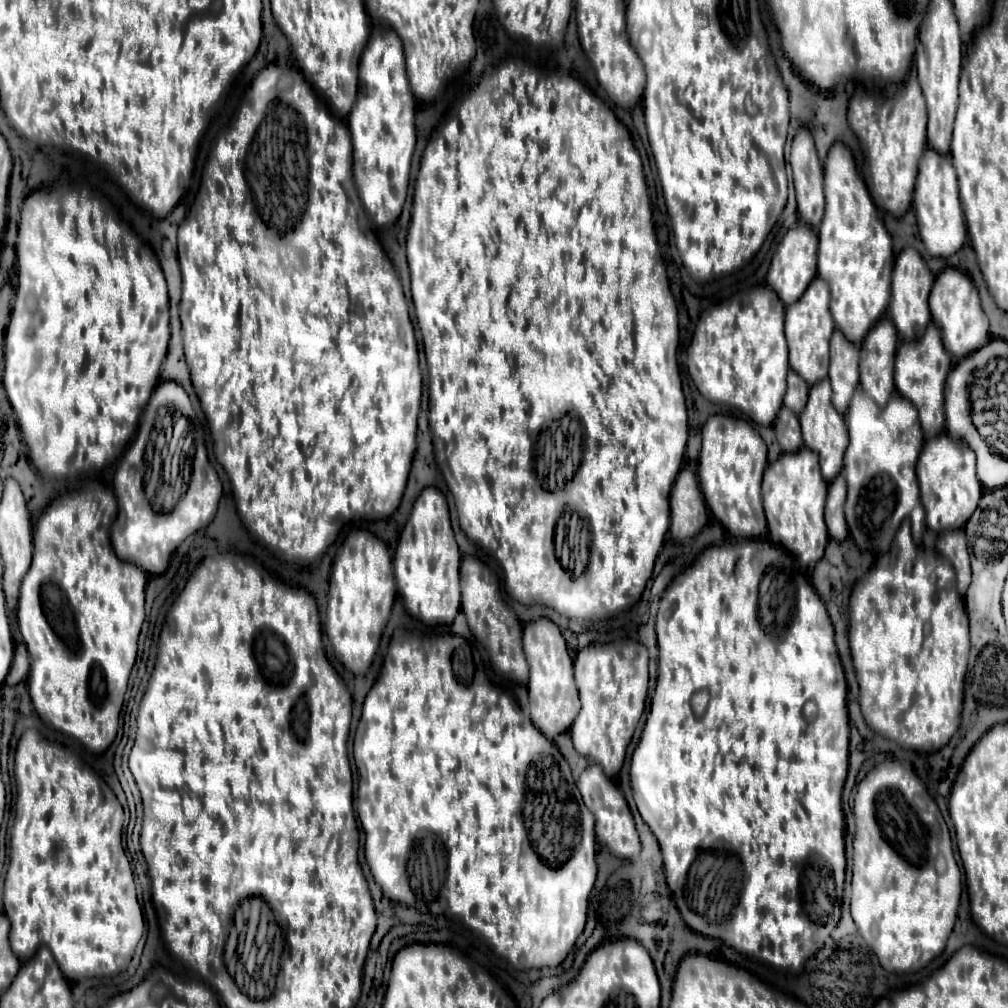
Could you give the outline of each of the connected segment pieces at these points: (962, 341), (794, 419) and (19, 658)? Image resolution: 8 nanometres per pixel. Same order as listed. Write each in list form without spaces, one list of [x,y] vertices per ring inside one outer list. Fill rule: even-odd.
[[[953,266],[945,268],[933,282],[933,288],[929,294],[929,306],[931,306],[933,322],[943,332],[945,348],[955,358],[963,358],[989,342],[989,320],[981,308],[979,290],[965,272]]]
[[[781,406],[777,420],[773,422],[777,442],[783,452],[797,452],[801,444],[801,426],[799,426],[799,416],[791,412],[787,406]]]
[[[17,644],[15,648],[15,658],[11,664],[11,670],[7,674],[7,684],[17,684],[21,680],[27,680],[29,674],[29,652],[25,648],[25,644]]]

